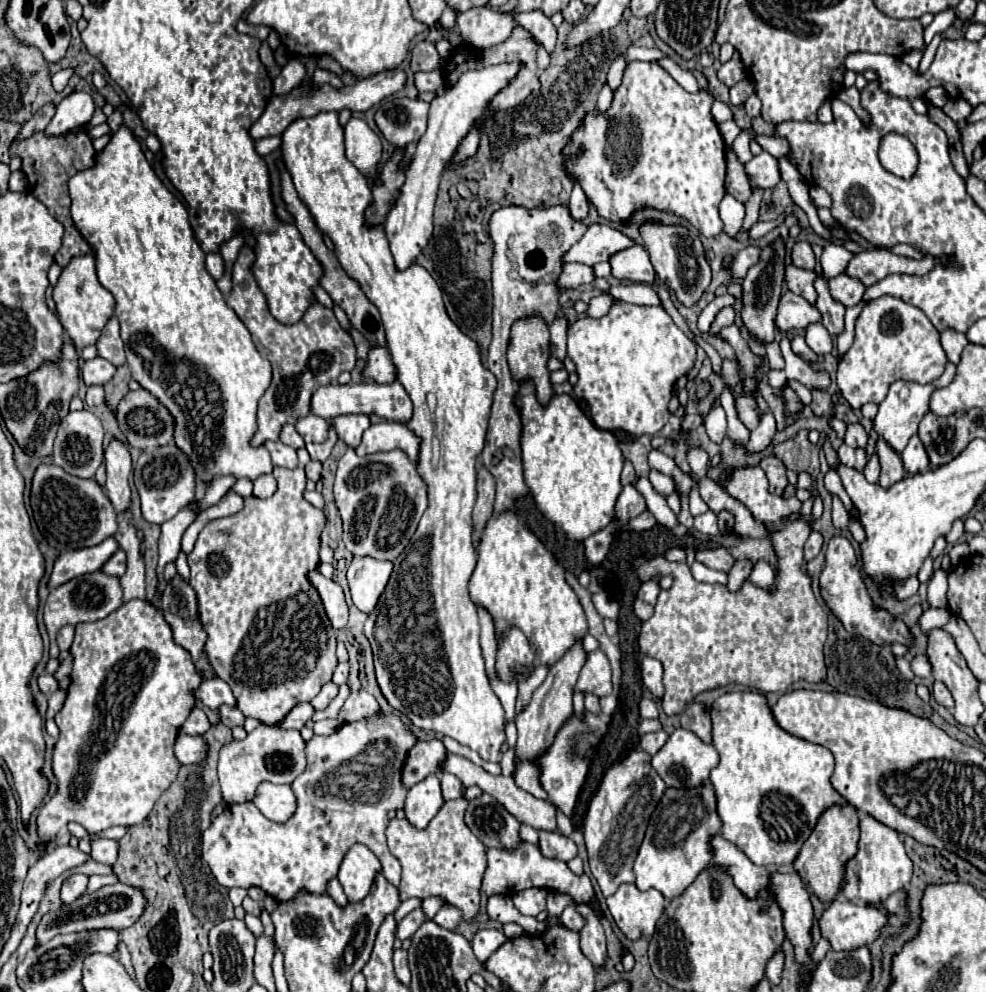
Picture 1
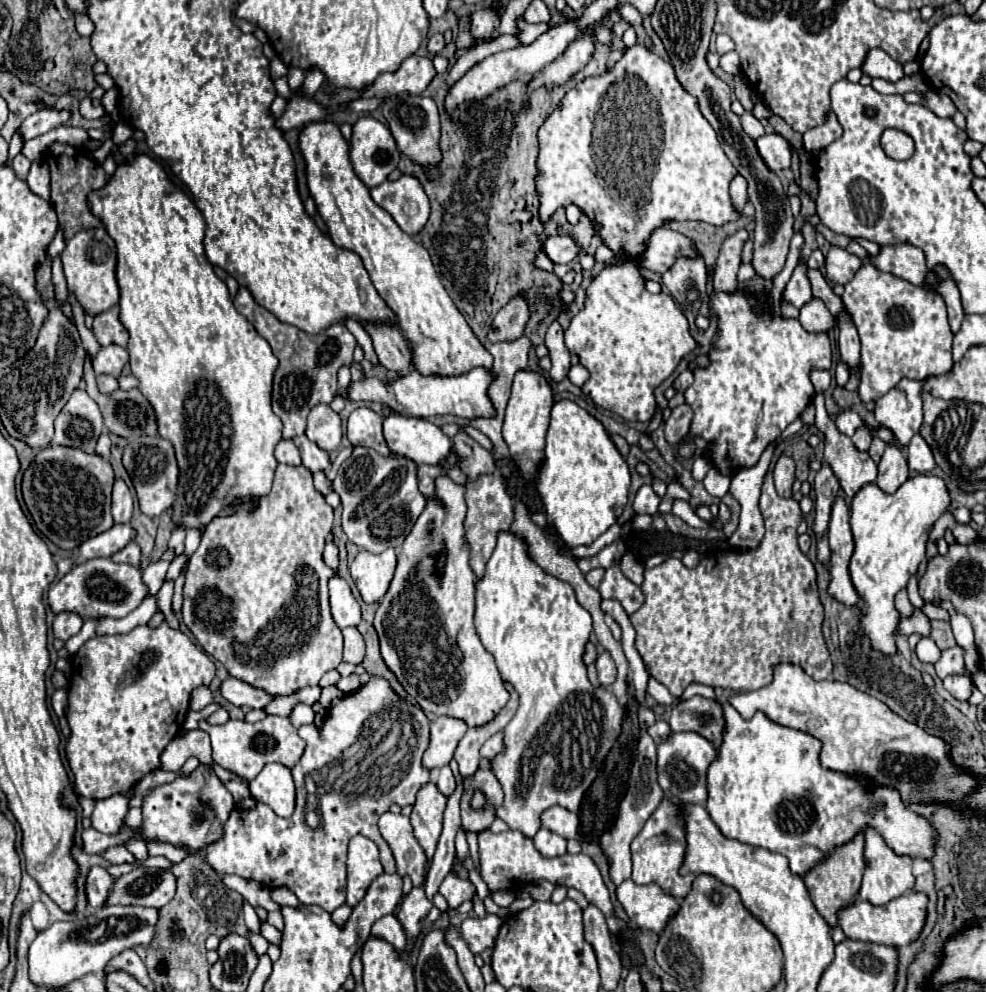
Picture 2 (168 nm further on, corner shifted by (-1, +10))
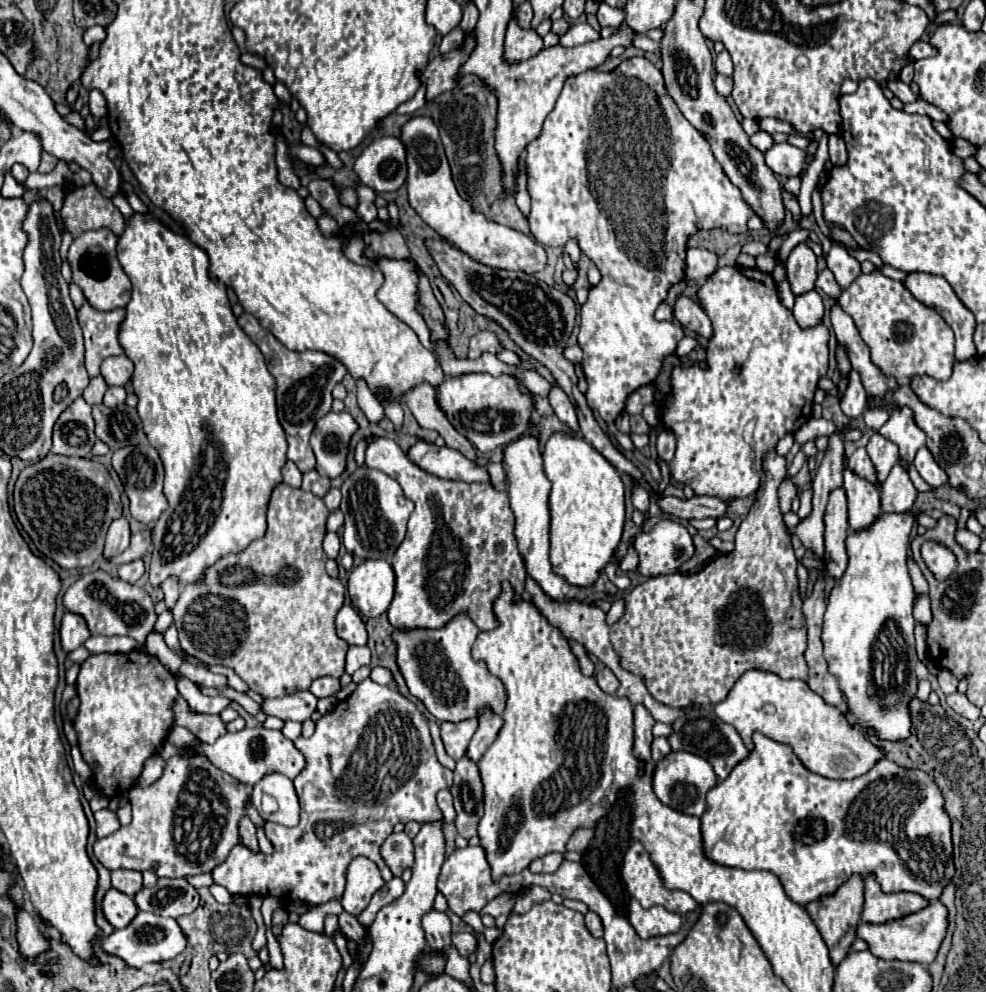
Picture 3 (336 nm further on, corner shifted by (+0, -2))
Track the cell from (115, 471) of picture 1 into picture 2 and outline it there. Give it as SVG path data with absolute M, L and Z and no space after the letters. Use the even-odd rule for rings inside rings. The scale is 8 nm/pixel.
M115 478L113 484L113 518L117 524L129 522L133 512L133 496L127 488L127 484L121 478Z

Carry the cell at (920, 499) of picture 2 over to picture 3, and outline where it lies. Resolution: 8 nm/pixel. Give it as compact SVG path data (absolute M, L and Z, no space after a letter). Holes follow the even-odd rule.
M908 512L884 514L878 516L872 526L848 534L848 568L828 596L822 628L824 658L846 698L846 720L864 734L868 734L868 728L874 728L876 736L888 742L902 742L910 738L912 714L908 710L908 702L916 696L918 688L914 672L918 662L914 646L916 620L912 616L914 588L906 566L906 550L914 522L916 516ZM876 656L878 664L896 666L896 682L902 682L898 688L888 690L884 698L878 696L870 676Z

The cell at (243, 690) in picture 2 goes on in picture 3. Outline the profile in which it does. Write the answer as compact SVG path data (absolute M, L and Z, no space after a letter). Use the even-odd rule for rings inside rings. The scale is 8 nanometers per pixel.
M304 690L304 692L284 696L284 698L266 700L262 704L262 708L268 716L278 716L282 720L304 722L316 710L316 702L318 702L318 698L310 690Z

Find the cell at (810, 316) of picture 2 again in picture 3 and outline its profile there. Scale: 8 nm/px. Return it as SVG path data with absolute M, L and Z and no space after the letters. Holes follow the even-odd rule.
M810 290L810 292L806 292L806 294L796 296L792 314L794 314L796 322L798 322L802 328L810 328L810 326L818 324L818 322L822 320L822 314L824 314L824 306L822 306L820 294L818 294L816 290Z

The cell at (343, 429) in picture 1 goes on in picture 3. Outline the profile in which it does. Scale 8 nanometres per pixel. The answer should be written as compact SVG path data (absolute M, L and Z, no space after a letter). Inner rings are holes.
M378 438L376 442L370 442L366 448L366 466L384 472L392 480L396 480L406 498L414 502L414 512L408 520L408 532L404 542L398 546L392 558L392 570L396 576L396 590L394 600L388 608L388 622L396 630L434 630L438 626L446 626L454 614L466 614L474 620L474 624L480 630L494 630L498 626L498 618L494 618L494 598L498 598L502 590L502 582L508 580L514 588L516 600L522 600L524 596L524 582L526 582L526 570L522 556L516 548L516 536L514 536L514 514L510 510L508 492L498 492L492 484L468 484L460 480L444 480L438 476L428 474L410 458L406 458L406 452L400 450L400 446L390 438Z

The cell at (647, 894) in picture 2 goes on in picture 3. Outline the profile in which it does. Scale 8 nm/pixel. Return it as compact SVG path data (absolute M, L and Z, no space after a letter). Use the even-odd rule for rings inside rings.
M636 900L630 902L628 920L630 920L630 924L634 926L634 930L640 938L674 934L682 926L682 916L680 914L668 912L664 906L652 906L652 908L646 910Z

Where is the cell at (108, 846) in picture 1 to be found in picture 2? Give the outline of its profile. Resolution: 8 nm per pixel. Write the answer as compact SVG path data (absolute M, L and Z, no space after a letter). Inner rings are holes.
M111 846L111 850L105 850L101 856L105 860L109 860L111 864L123 864L123 862L133 862L135 860L135 856L125 846Z

